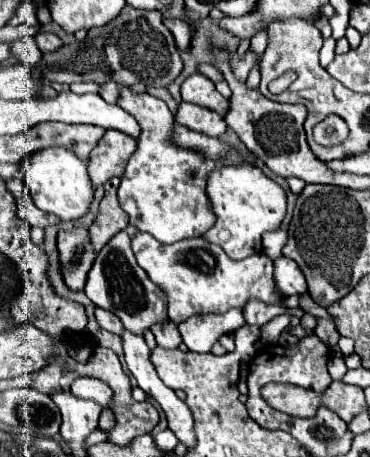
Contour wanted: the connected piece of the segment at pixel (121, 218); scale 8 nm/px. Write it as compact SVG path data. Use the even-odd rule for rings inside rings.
M113 177L105 183L105 197L99 203L99 213L93 221L93 225L89 227L89 235L91 235L91 243L95 247L95 251L99 251L115 233L123 231L129 225L127 213L119 207L117 201L117 188L120 185L120 179Z

